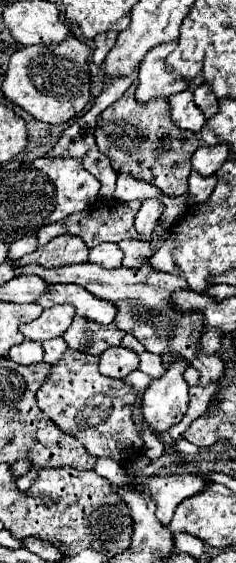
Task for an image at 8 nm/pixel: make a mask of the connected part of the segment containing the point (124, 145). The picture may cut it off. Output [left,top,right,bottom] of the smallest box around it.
[95,81,199,197]

